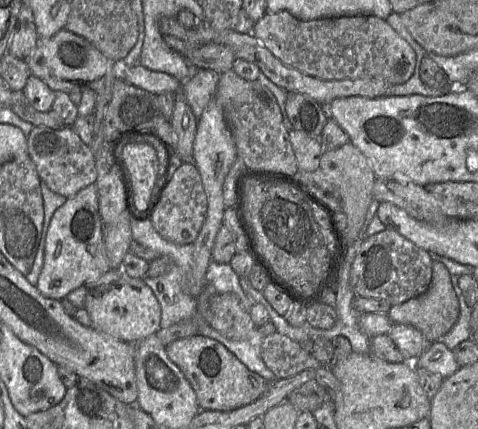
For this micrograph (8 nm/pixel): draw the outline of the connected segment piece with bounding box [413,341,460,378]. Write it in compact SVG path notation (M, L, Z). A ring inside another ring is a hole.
M440 341L431 343L413 363L415 367L438 373L443 378L450 377L460 368L453 351Z

